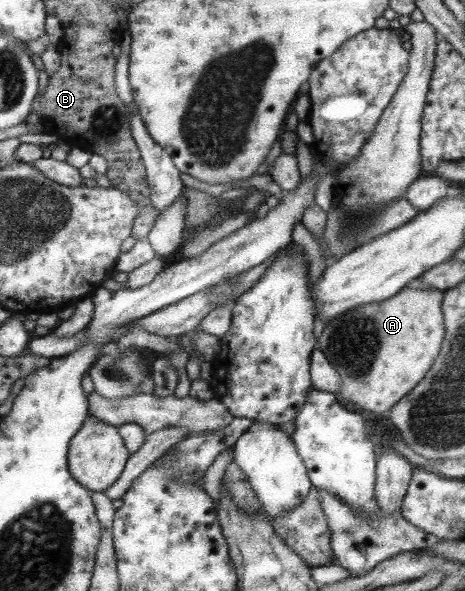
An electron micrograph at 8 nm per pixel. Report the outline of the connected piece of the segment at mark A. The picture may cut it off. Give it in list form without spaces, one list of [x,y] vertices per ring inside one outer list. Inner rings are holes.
[[[410,285],[389,299],[340,313],[324,323],[316,339],[316,348],[340,375],[336,397],[352,409],[386,413],[424,377],[442,348],[446,335],[443,293]]]

